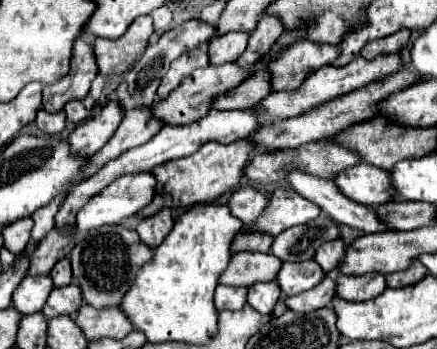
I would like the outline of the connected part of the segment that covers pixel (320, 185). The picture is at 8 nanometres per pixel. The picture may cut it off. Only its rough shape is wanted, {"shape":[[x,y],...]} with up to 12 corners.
{"shape":[[303,172],[287,182],[339,224],[387,230],[373,208],[335,190],[333,180]]}

